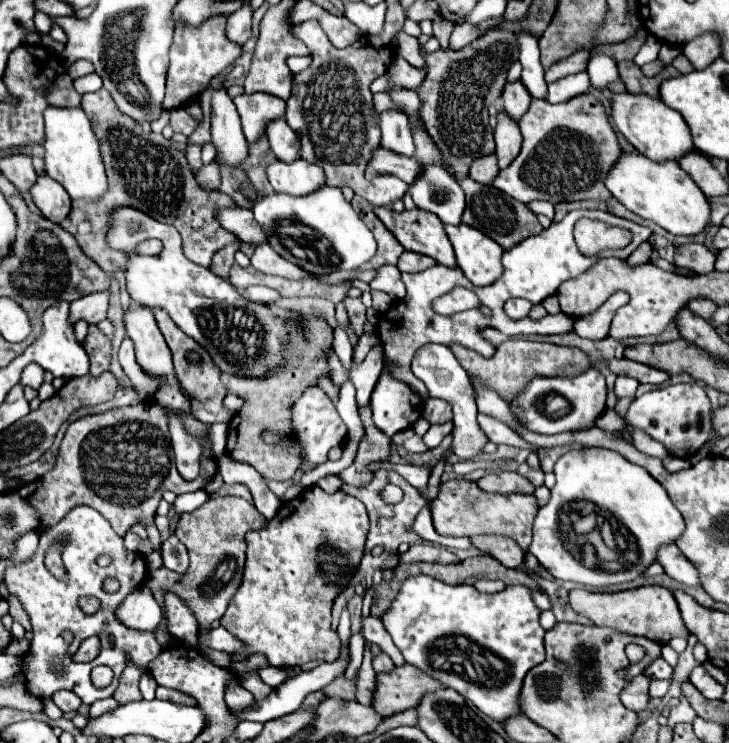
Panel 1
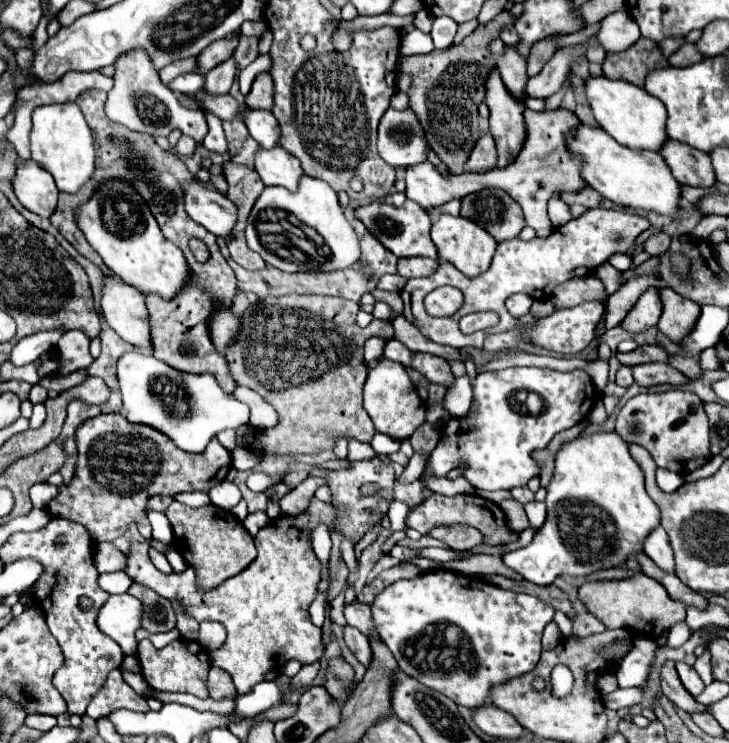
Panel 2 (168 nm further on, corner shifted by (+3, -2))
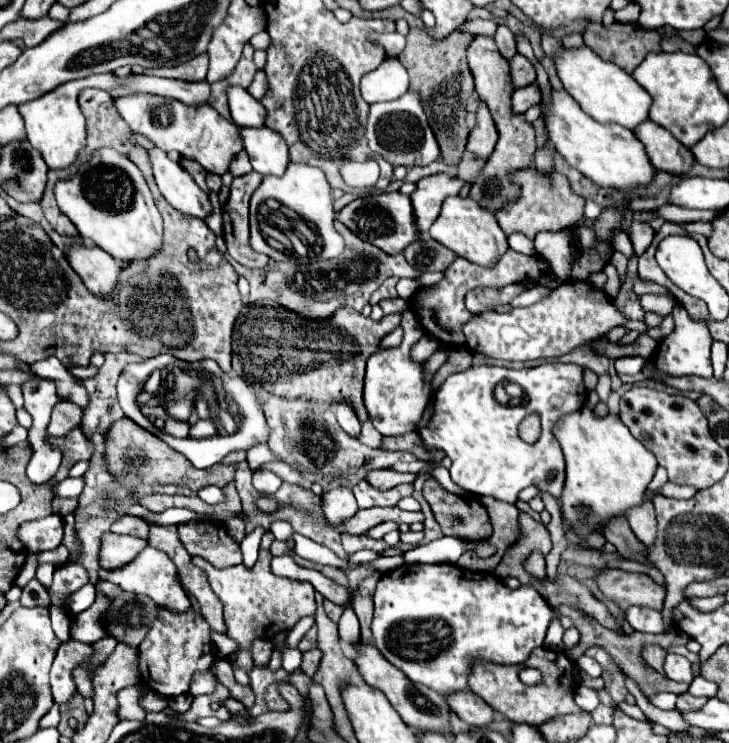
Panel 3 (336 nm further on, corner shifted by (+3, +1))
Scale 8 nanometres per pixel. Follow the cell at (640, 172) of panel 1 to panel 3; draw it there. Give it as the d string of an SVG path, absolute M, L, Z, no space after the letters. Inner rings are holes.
M552 91L552 109L548 115L544 115L544 121L558 153L568 161L570 167L580 171L596 185L626 191L646 187L654 181L656 167L650 163L650 157L646 155L642 143L638 143L636 135L626 127L602 125L594 121L566 91Z

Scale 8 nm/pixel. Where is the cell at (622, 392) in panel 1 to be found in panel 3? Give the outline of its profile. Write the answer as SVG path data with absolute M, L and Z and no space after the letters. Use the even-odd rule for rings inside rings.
M622 357L622 359L616 361L616 373L618 375L622 375L622 373L626 373L626 375L638 375L640 369L644 367L644 363L646 361L642 357Z

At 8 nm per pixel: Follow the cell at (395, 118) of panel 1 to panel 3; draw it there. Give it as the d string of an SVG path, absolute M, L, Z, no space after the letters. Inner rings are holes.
M410 91L394 101L370 105L366 139L368 139L368 147L392 165L404 165L404 167L430 165L440 157L440 149L428 125L428 117L420 105L420 97Z

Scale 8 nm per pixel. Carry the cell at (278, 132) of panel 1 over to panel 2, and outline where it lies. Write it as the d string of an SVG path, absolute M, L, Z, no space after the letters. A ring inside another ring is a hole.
M244 108L242 122L262 148L274 148L278 144L278 122L270 110Z

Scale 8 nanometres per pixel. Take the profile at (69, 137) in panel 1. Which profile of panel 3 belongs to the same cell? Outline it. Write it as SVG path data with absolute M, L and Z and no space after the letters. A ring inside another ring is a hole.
M92 75L88 79L76 79L76 81L64 83L62 87L56 87L54 91L50 91L50 95L42 95L42 99L34 99L30 103L18 105L20 115L26 121L28 141L34 149L38 149L42 153L42 159L46 161L46 165L50 169L70 167L78 159L78 153L86 147L84 119L64 119L64 115L66 117L80 115L76 97L84 87L92 87L92 83L106 83L106 75Z

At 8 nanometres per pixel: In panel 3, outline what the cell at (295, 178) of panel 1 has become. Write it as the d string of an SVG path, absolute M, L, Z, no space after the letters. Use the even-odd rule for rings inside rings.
M246 127L242 129L240 135L254 171L276 177L286 171L290 163L290 155L284 139L276 131L268 127L260 127L260 129Z

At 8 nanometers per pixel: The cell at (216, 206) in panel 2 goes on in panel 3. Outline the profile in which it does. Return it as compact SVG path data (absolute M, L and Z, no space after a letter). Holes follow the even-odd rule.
M156 147L156 149L150 149L148 153L150 153L158 189L162 191L166 201L174 209L190 217L198 217L198 219L210 217L212 203L208 195L196 185L192 175L180 163L170 161L162 149Z

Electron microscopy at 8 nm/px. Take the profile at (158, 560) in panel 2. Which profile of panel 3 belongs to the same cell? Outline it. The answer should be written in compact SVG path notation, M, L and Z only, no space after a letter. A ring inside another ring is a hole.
M146 547L132 563L128 563L126 567L122 569L116 569L116 571L106 571L106 569L100 569L100 579L104 581L112 581L116 583L120 589L124 591L130 591L130 593L136 593L136 595L148 595L152 597L158 605L164 605L168 611L174 611L174 613L182 613L182 611L188 611L190 609L190 601L184 593L184 589L176 583L176 567L174 563L170 561L170 557L166 557L162 551L154 549L154 547Z

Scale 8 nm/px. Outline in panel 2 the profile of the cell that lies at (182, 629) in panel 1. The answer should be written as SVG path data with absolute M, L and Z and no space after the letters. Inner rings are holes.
M318 498L310 500L310 508L300 514L300 516L280 516L272 520L266 528L258 532L258 538L254 538L258 558L240 574L228 578L226 582L218 584L212 590L202 590L196 584L196 572L192 566L188 566L182 574L158 574L154 570L154 564L148 560L148 544L146 542L136 542L130 546L130 552L126 554L126 568L124 572L132 578L132 582L138 582L146 588L152 588L156 594L164 598L182 598L186 602L186 610L190 610L190 616L198 622L210 620L210 622L220 622L226 628L226 642L222 644L220 650L210 652L210 660L214 658L214 666L226 670L232 676L232 682L236 686L238 694L246 694L250 686L258 684L264 680L264 674L270 670L280 670L288 660L298 660L302 664L312 664L324 656L324 646L322 646L322 632L310 622L308 616L308 606L316 598L316 586L320 582L320 562L310 546L310 530L324 522L332 526L336 520L336 508L332 504L320 502Z

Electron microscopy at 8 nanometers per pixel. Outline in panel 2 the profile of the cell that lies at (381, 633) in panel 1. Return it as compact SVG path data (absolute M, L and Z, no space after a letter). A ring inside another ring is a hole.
M352 602L352 604L346 604L344 606L344 616L346 616L346 622L354 628L358 628L362 634L366 634L368 638L370 636L376 636L378 638L378 632L374 630L374 622L370 618L370 606L368 604L362 604L362 602Z

